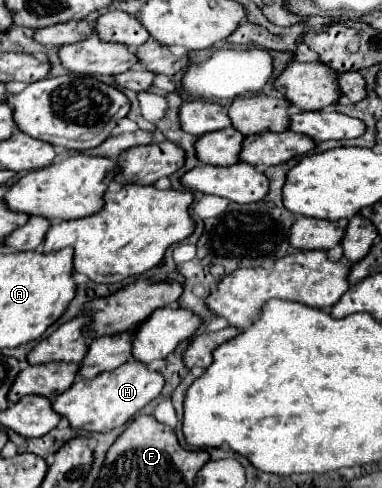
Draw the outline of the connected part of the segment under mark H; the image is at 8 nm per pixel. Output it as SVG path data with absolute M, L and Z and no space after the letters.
M128 360L116 370L102 372L92 380L80 378L66 392L58 394L52 402L54 412L68 420L72 430L84 432L108 432L112 428L124 426L132 416L136 416L152 398L156 398L164 388L164 378L158 372L150 372L138 360Z

